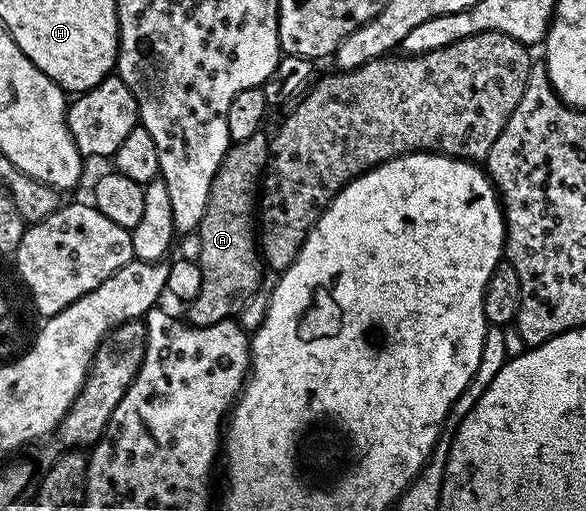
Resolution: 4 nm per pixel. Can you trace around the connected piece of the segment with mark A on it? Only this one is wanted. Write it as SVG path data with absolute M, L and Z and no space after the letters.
M260 130L244 141L231 144L211 181L206 213L196 230L201 246L197 259L201 291L186 309L187 318L193 324L209 327L239 316L260 287L264 265L258 250L257 203L270 143L269 134Z

